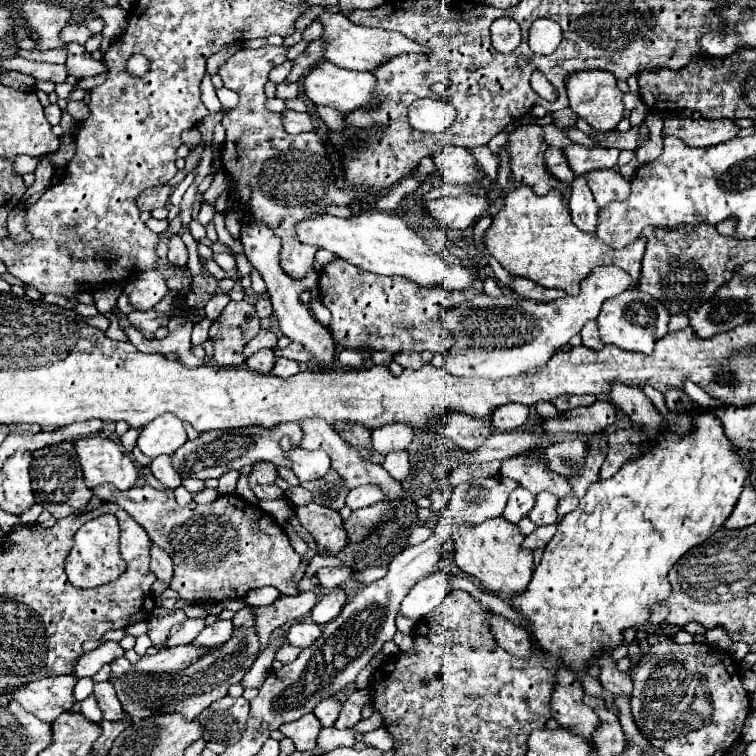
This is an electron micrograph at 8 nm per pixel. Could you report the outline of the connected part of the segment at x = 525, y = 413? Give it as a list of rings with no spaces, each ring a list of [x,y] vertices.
[[[509,403],[509,405],[501,405],[501,409],[493,409],[493,413],[489,415],[491,423],[503,431],[511,431],[515,427],[525,425],[529,417],[529,407],[525,405],[517,405],[517,403]]]

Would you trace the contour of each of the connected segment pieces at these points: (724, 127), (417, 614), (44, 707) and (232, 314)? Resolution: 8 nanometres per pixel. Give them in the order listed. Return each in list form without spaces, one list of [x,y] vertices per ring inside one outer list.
[[[669,117],[665,119],[663,135],[675,135],[691,147],[711,147],[733,139],[741,127],[729,119],[689,119],[689,117]]]
[[[439,569],[413,585],[413,589],[407,593],[399,607],[399,615],[419,621],[429,615],[437,605],[441,605],[449,591],[449,573],[447,569]]]
[[[73,675],[43,677],[27,685],[15,687],[7,695],[41,721],[53,723],[63,711],[67,711],[73,705],[75,681],[77,677]]]
[[[231,301],[211,325],[209,339],[215,347],[215,363],[223,369],[237,369],[245,363],[243,347],[261,329],[255,307],[247,301]]]

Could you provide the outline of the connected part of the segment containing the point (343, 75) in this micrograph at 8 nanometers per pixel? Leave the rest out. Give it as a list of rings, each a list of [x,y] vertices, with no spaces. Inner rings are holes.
[[[323,61],[305,77],[303,83],[305,83],[305,95],[315,105],[325,105],[325,107],[337,109],[341,113],[351,113],[361,107],[375,107],[377,105],[377,97],[375,97],[377,81],[375,81],[373,73],[367,73],[367,71],[351,71],[351,69],[343,69],[339,65],[333,65],[329,61]]]

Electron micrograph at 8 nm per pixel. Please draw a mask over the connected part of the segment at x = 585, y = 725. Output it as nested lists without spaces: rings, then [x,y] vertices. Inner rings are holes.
[[[557,669],[555,691],[551,699],[551,715],[563,725],[571,727],[577,735],[589,737],[597,727],[599,719],[591,707],[583,703],[583,687],[573,677],[573,673],[565,673],[565,669]]]

